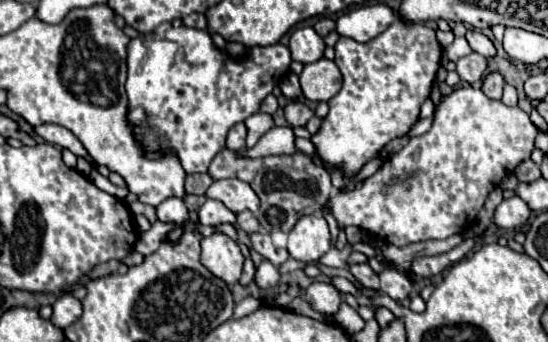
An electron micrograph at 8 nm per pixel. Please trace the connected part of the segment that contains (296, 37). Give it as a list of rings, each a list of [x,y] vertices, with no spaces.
[[[299,27],[291,35],[289,51],[291,51],[293,61],[299,61],[303,65],[309,65],[309,63],[315,63],[315,61],[319,61],[323,57],[325,43],[313,31],[313,27]]]

